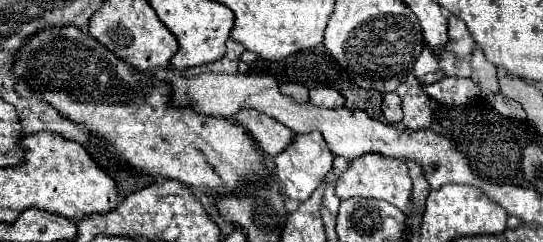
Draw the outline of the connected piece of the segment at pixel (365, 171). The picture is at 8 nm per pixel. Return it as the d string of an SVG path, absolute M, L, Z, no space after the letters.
M365 154L361 158L357 158L355 162L349 162L349 168L337 180L335 194L339 200L347 200L353 196L377 198L377 200L385 200L385 202L397 206L399 210L407 212L409 204L411 204L411 196L413 196L413 182L409 176L409 168L407 168L407 164L403 164L403 160L383 158L379 154Z

